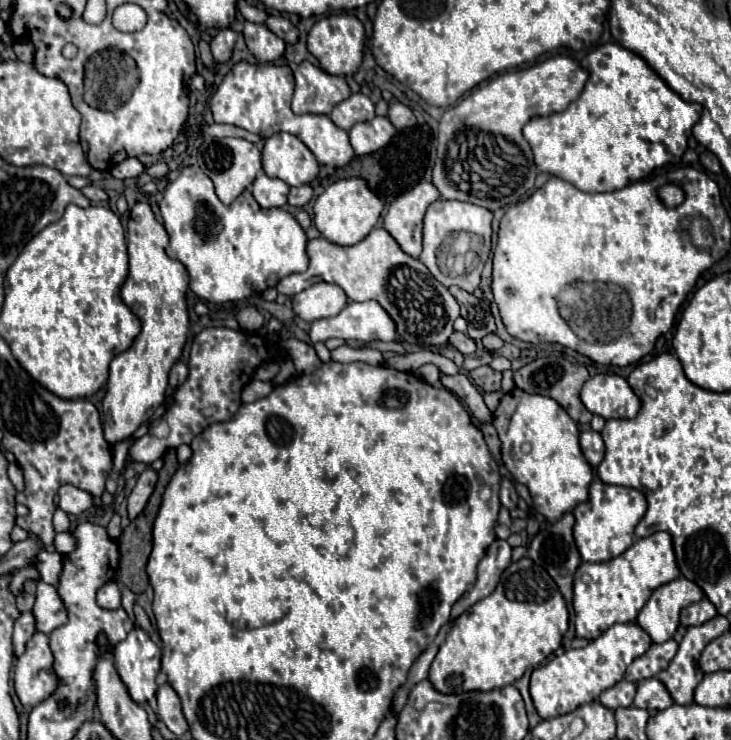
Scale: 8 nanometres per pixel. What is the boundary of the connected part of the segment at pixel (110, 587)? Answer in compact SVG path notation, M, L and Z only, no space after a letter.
M112 580L112 582L106 582L100 590L98 590L98 596L96 596L98 604L106 610L116 610L122 606L122 592L118 588L118 584Z

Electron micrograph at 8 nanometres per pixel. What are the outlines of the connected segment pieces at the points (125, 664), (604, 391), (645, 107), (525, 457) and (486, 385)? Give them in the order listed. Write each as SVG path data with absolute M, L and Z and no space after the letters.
M134 628L128 632L126 640L114 646L116 670L136 704L144 704L154 698L158 690L156 676L160 672L160 656L160 648L142 628Z
M596 374L584 384L580 398L592 414L602 416L604 420L634 418L640 408L638 396L628 382L616 374Z
M616 42L598 46L582 60L588 72L582 94L564 112L530 120L524 126L524 138L534 152L538 170L558 176L584 192L612 192L646 178L654 168L678 164L686 152L692 126L702 114L702 106L682 100L638 54Z
M514 388L504 394L502 406L494 410L494 426L500 430L502 460L516 482L530 490L534 508L548 520L558 520L564 512L570 512L578 502L588 500L588 488L592 484L592 468L584 460L578 438L576 422L548 396L532 396Z
M480 366L472 370L472 380L476 382L476 386L480 386L484 392L498 392L500 390L500 380L502 374L492 370L490 366Z

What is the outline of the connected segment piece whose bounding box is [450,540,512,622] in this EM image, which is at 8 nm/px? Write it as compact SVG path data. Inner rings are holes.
M496 540L490 548L488 554L480 560L478 564L478 580L476 586L472 588L470 594L462 596L450 612L450 622L456 620L456 616L462 616L468 612L468 608L472 608L472 604L476 604L476 600L482 600L484 596L490 596L504 572L504 568L510 564L512 560L512 548L506 540Z

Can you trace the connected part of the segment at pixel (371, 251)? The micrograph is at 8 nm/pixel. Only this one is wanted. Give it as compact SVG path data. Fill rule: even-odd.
M374 228L362 242L354 246L336 246L324 238L316 238L310 240L308 248L308 270L282 278L276 286L280 294L292 297L312 286L316 280L336 282L354 302L376 300L394 320L400 340L418 344L422 348L448 346L448 336L454 332L454 320L460 316L454 296L428 272L418 258L408 256L384 228Z

